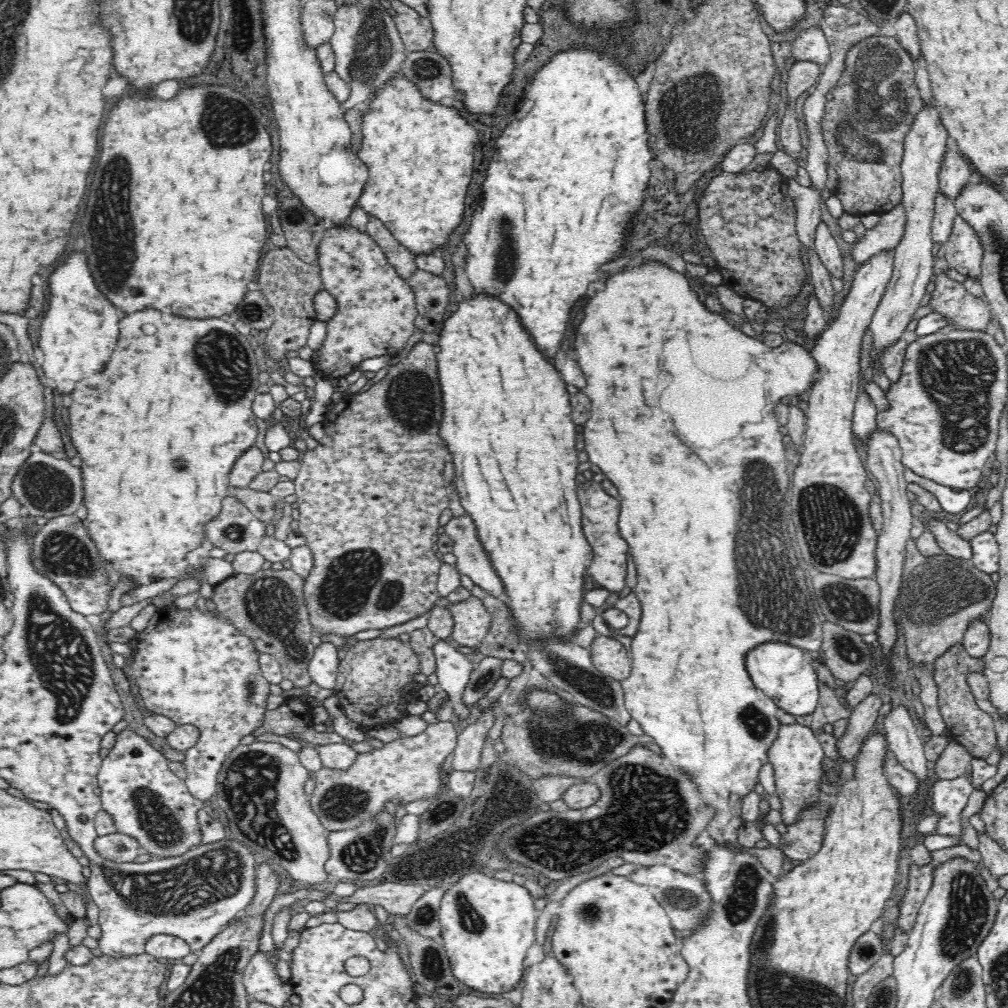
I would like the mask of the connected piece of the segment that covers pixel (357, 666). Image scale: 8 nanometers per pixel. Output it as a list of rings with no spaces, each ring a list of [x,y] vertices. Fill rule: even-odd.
[[[383,635],[369,640],[358,641],[351,649],[346,651],[345,658],[339,661],[337,678],[333,695],[338,698],[340,708],[350,720],[354,721],[359,729],[370,730],[378,726],[386,725],[388,720],[398,720],[404,717],[402,711],[408,710],[410,701],[418,700],[414,692],[404,695],[401,691],[409,682],[414,681],[412,674],[419,673],[421,665],[419,656],[413,651],[408,642],[402,642],[397,638],[384,638]]]

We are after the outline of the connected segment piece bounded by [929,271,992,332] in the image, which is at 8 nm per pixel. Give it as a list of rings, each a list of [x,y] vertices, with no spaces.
[[[946,271],[936,275],[933,282],[935,287],[933,288],[934,291],[931,292],[929,306],[931,306],[933,312],[937,312],[949,320],[951,329],[986,332],[992,318],[989,304],[986,301],[968,293],[966,287],[961,282],[949,278]]]

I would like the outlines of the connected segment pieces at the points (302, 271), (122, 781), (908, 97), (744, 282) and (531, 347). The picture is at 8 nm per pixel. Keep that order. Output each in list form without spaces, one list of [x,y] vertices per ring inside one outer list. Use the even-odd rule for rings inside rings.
[[[287,246],[268,251],[258,267],[256,276],[260,290],[265,294],[270,308],[274,311],[274,322],[266,330],[267,357],[280,362],[286,359],[286,351],[298,350],[307,344],[309,328],[317,320],[313,305],[314,295],[321,291],[323,284],[319,266],[310,266],[306,261],[296,258]]]
[[[126,728],[116,734],[114,748],[97,774],[102,810],[112,816],[118,833],[134,837],[154,859],[180,856],[202,843],[197,814],[204,801],[190,795],[185,780],[170,771],[168,762],[148,740]]]
[[[876,35],[864,38],[847,52],[842,78],[831,90],[831,94],[833,98],[826,102],[820,126],[828,150],[828,163],[839,175],[836,195],[846,213],[882,215],[902,203],[903,176],[900,174],[900,161],[903,158],[905,136],[924,106],[915,81],[915,61],[897,37]]]
[[[760,159],[744,171],[736,172],[736,174],[722,172],[722,174],[714,177],[703,191],[700,201],[697,203],[700,216],[699,227],[704,235],[707,245],[712,251],[712,258],[716,261],[716,270],[718,270],[723,276],[724,284],[729,288],[734,289],[739,296],[759,300],[768,308],[774,308],[774,306],[786,306],[790,300],[778,300],[778,298],[788,298],[788,296],[791,298],[791,296],[798,296],[800,286],[802,286],[802,284],[798,284],[798,282],[804,282],[804,280],[806,280],[806,268],[802,263],[802,255],[800,254],[803,244],[797,235],[795,227],[796,207],[793,200],[789,197],[786,181],[787,178],[770,166],[768,159]]]
[[[474,293],[471,296],[472,299],[464,299],[461,302],[458,302],[458,310],[455,313],[449,314],[446,317],[444,322],[442,322],[440,337],[438,339],[438,346],[440,346],[440,353],[437,354],[437,369],[438,369],[438,378],[441,386],[442,393],[442,402],[443,402],[443,415],[442,420],[440,421],[441,428],[441,437],[444,439],[444,443],[446,443],[446,447],[451,454],[450,460],[453,462],[454,470],[455,470],[455,488],[460,497],[460,501],[462,506],[465,509],[465,512],[470,515],[470,519],[474,521],[474,526],[476,527],[476,531],[478,531],[478,539],[482,541],[482,547],[486,549],[486,553],[488,553],[489,558],[492,560],[492,565],[494,566],[495,572],[502,579],[503,587],[505,588],[505,592],[507,595],[506,606],[510,609],[511,620],[513,620],[513,624],[515,624],[515,629],[518,635],[518,638],[523,641],[527,641],[528,639],[541,639],[544,637],[545,641],[548,637],[552,637],[552,639],[563,639],[564,637],[570,637],[574,639],[574,635],[576,632],[583,628],[582,618],[581,618],[581,604],[584,603],[584,575],[587,574],[588,568],[590,568],[590,564],[593,564],[594,554],[590,543],[588,543],[588,539],[586,539],[586,535],[584,535],[584,531],[582,531],[582,509],[580,508],[578,493],[577,493],[577,485],[576,485],[576,468],[578,468],[578,451],[576,451],[576,424],[572,422],[572,417],[570,412],[570,402],[568,402],[568,392],[566,392],[566,384],[562,382],[562,374],[554,368],[554,364],[548,360],[548,358],[544,358],[544,354],[536,348],[536,344],[534,344],[534,340],[530,340],[530,334],[522,328],[522,322],[518,320],[518,314],[508,306],[508,304],[502,304],[502,300],[498,300],[498,298],[494,298],[494,296],[490,296],[488,293]]]

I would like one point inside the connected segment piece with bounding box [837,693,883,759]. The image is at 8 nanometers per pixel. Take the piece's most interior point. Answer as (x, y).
(863, 716)

